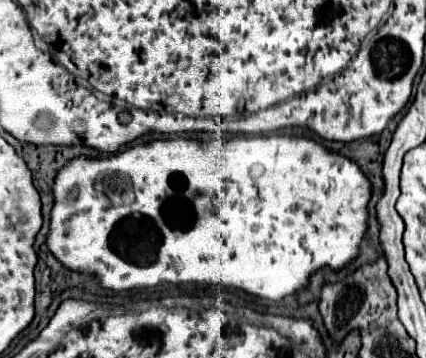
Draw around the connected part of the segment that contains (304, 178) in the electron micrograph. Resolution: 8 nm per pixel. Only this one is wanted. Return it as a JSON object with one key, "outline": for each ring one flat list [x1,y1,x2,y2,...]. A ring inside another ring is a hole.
{"outline":[[276,130,276,131,269,131,269,132,267,132,267,133,264,133,264,134,252,134,252,135,244,135,244,134,241,134,241,133,222,133,222,135,224,135,224,136,223,136,223,137,218,137,218,138,217,138,217,137,214,137,214,136,213,136,213,137,212,137,212,138,216,138,216,139,212,139,212,141,206,141,206,143,200,143,200,141,190,141,190,139,166,139,166,141,152,141,152,143,146,143,146,145,136,145,136,147,132,147,132,149,126,149,126,151,124,151,124,153,118,153,118,155,110,155,110,157,104,157,104,159,88,159,88,157,78,157,78,159,72,159,72,161,70,161,70,163,68,163,68,165,66,165,66,167,64,167,64,169,60,169,60,171,58,171,58,175,56,175,56,181,54,181,54,199,56,199,56,201,54,201,54,207,52,207,52,219,50,219,50,233,48,233,48,239,46,239,46,243,48,243,48,249,50,249,50,251,52,251,52,253,54,253,54,257,56,257,56,259,58,259,58,261,60,261,60,263,62,263,62,265,64,265,64,267,68,267,68,269,74,269,74,271,84,271,84,273,92,273,92,275,96,275,96,277,98,277,98,281,100,281,100,285,102,285,102,287,106,287,106,289,114,289,114,291,122,291,122,289,134,289,134,287,156,287,156,285,158,285,158,283,208,283,208,285,222,285,222,287,230,287,230,289,242,289,242,291,246,291,246,293,250,293,250,295,256,295,256,297,264,297,264,299,270,299,270,301,280,301,280,299,282,299,282,297,286,297,286,295,290,295,290,293,296,293,296,291,298,291,298,289,302,289,302,287,306,287,306,285,308,285,308,277,310,277,310,275,312,275,312,273,314,273,314,271,316,271,316,269,320,269,320,267,324,267,324,265,328,265,328,267,332,267,332,269,342,269,342,267,344,267,344,265,348,265,348,263,350,263,350,261,352,261,352,259,354,259,354,257,356,257,356,255,358,255,358,245,360,245,360,241,362,241,362,237,364,237,364,233,366,233,366,229,368,229,368,221,366,221,366,219,368,219,368,211,366,211,366,205,368,205,368,201,370,201,370,181,368,181,368,179,366,179,366,177,364,177,364,173,362,173,362,171,360,171,360,167,358,167,358,165,356,165,356,163,354,163,354,161,350,161,350,159,348,159,348,157,344,157,344,155,338,155,338,153,332,153,332,151,328,151,328,149,326,149,326,147,322,147,322,145,318,145,318,143,316,143,316,141,312,141,312,139,306,139,306,137,288,137,288,135,282,135,282,134,281,134,281,132,280,132,280,130],[82,211,86,211,86,213,88,213,88,219,84,219,84,223,80,223,80,221,78,221,78,223,76,223,76,225,72,225,72,233,68,233,68,231,66,231,66,223,68,223,68,221,70,221,70,219,72,219,72,217,78,217,78,215,80,215,80,213,82,213]]}

